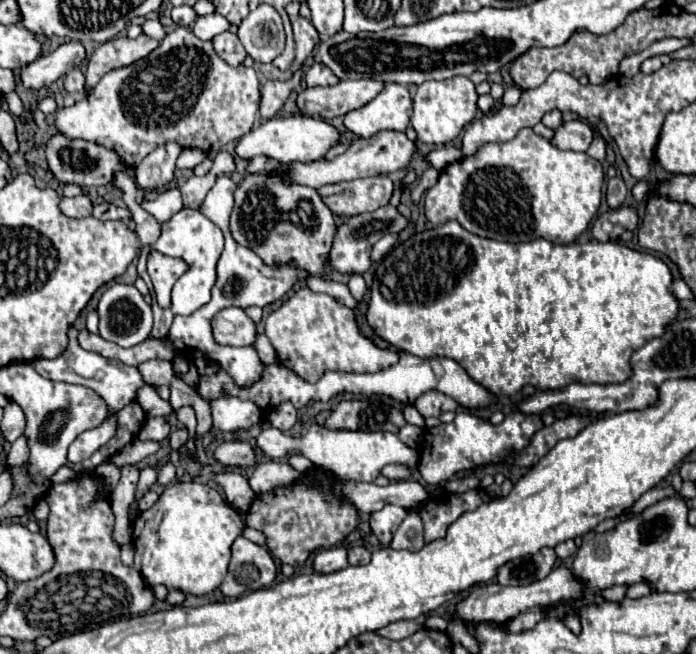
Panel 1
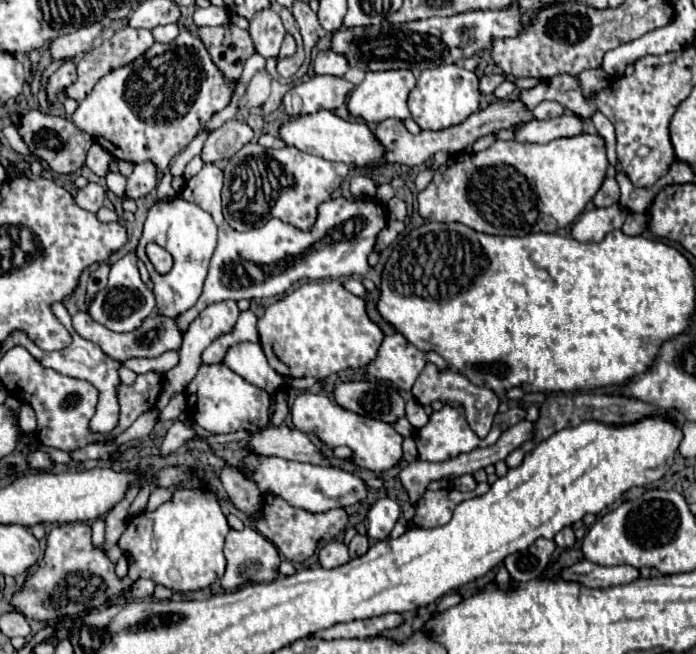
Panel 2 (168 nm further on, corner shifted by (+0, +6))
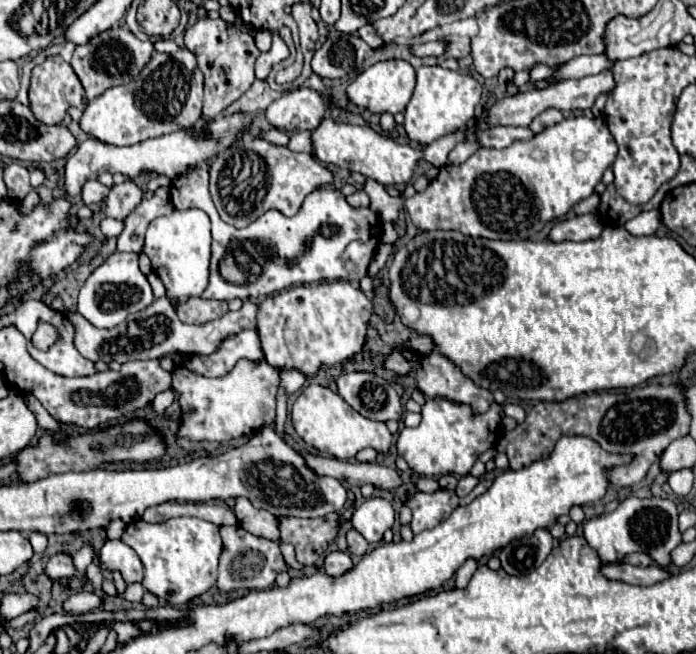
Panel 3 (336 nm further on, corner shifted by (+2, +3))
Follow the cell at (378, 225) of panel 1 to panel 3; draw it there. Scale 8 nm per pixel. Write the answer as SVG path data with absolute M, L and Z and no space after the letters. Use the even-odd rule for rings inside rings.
M196 167L196 169L192 169L190 173L186 173L186 175L178 177L178 179L174 179L174 181L172 181L172 187L170 187L170 193L172 193L172 203L174 203L176 209L190 209L190 207L196 207L196 209L206 211L206 215L208 215L210 221L212 221L212 239L214 239L214 241L212 241L210 281L208 281L208 287L204 289L204 293L202 293L202 299L220 299L220 301L232 301L232 299L256 299L256 297L272 295L272 293L276 293L276 291L290 289L290 287L296 285L296 283L338 281L338 279L344 279L344 281L360 281L360 279L366 275L366 271L368 271L368 263L370 263L370 259L372 259L372 253L374 253L376 245L380 243L380 221L378 221L378 217L376 217L370 209L366 209L366 207L352 207L352 205L346 201L346 197L344 197L338 189L324 189L324 187L322 187L322 189L316 189L314 193L310 193L310 197L306 197L302 209L300 209L294 217L284 217L284 215L278 213L278 211L266 211L258 221L250 223L250 225L244 227L244 229L236 229L236 227L232 227L232 225L228 225L228 223L224 223L224 221L220 219L220 215L218 215L218 211L216 211L216 207L214 207L214 203L212 203L212 197L210 197L210 187L208 187L208 169ZM224 265L226 265L226 267L236 267L236 269L240 271L240 275L234 275L234 277L240 277L238 283L232 283L232 281L228 281L228 279L222 277L222 269L220 269L220 267L224 267Z

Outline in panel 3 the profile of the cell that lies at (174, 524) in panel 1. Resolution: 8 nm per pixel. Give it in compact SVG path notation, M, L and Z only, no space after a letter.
M198 517L168 519L162 523L166 529L150 529L156 525L148 525L148 529L144 529L146 525L148 523L142 519L130 523L122 533L122 541L130 545L144 563L142 585L162 603L188 603L190 599L206 593L216 583L218 559L222 553L222 537L218 525Z

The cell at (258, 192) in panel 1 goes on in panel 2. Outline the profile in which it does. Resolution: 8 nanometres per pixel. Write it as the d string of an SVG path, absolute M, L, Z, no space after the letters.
M248 142L224 166L222 212L226 222L238 232L260 228L270 218L280 218L300 230L310 230L316 222L318 206L340 188L346 176L348 166L342 162L328 162L294 146L266 150L258 142Z

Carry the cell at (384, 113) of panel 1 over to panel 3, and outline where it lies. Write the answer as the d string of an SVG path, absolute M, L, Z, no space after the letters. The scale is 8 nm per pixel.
M388 59L388 61L380 61L380 63L374 63L372 67L364 69L346 89L348 93L348 99L352 105L356 107L364 107L372 113L402 113L412 97L412 91L414 91L414 85L416 85L416 73L414 73L414 67L408 63L408 61L398 61L398 59Z

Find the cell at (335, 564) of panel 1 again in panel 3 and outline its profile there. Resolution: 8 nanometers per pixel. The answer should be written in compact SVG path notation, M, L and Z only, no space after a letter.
M342 551L328 553L326 559L324 559L324 571L328 575L334 575L334 577L346 573L350 567L352 567L352 559L350 559L348 553L342 553Z

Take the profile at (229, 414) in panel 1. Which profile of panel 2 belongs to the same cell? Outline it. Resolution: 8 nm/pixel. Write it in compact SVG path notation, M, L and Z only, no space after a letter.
M224 362L220 364L202 364L198 374L186 386L186 402L188 402L188 418L194 420L200 428L226 434L236 430L260 432L270 424L270 402L272 396L258 386L252 386L248 380L240 378L240 374L232 372Z

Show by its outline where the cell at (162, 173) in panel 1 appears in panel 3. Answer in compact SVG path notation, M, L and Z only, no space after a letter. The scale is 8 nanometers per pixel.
M126 179L122 185L114 185L106 197L106 215L116 219L126 219L128 213L142 201L144 191L132 181Z

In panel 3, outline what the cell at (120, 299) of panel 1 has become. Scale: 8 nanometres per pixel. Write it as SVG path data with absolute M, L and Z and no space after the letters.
M112 253L82 285L78 297L78 313L94 327L112 329L130 313L144 311L154 301L148 279L138 269L138 253Z

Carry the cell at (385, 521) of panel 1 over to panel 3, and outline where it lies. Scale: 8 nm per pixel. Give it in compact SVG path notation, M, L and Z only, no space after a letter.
M374 497L372 501L364 501L352 515L354 529L368 541L368 543L380 543L384 537L384 531L394 525L394 509L388 501Z

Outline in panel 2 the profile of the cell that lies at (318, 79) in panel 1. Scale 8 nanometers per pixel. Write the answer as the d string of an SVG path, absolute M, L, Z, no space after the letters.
M334 50L318 52L314 58L314 72L316 74L330 74L330 76L344 76L348 72L348 58L344 54L336 54Z

